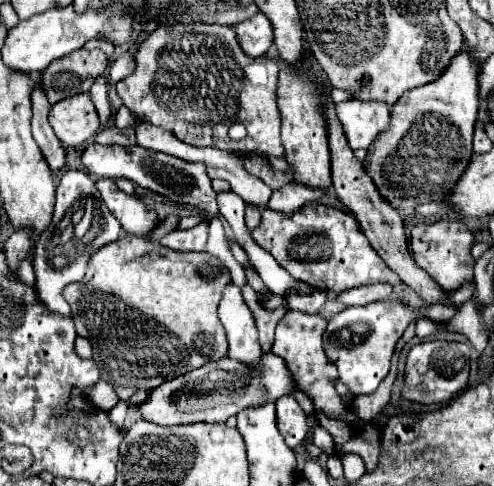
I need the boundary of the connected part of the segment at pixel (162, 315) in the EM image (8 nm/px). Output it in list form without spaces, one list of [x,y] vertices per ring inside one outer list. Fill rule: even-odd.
[[[122,235],[118,241],[108,243],[92,255],[82,283],[70,283],[64,287],[63,297],[72,307],[72,317],[74,323],[80,325],[80,335],[92,343],[92,359],[98,365],[100,377],[114,387],[120,401],[128,401],[138,389],[150,391],[164,381],[226,357],[228,343],[218,319],[218,303],[228,283],[232,283],[230,271],[218,257],[206,251],[172,251],[144,237]]]

